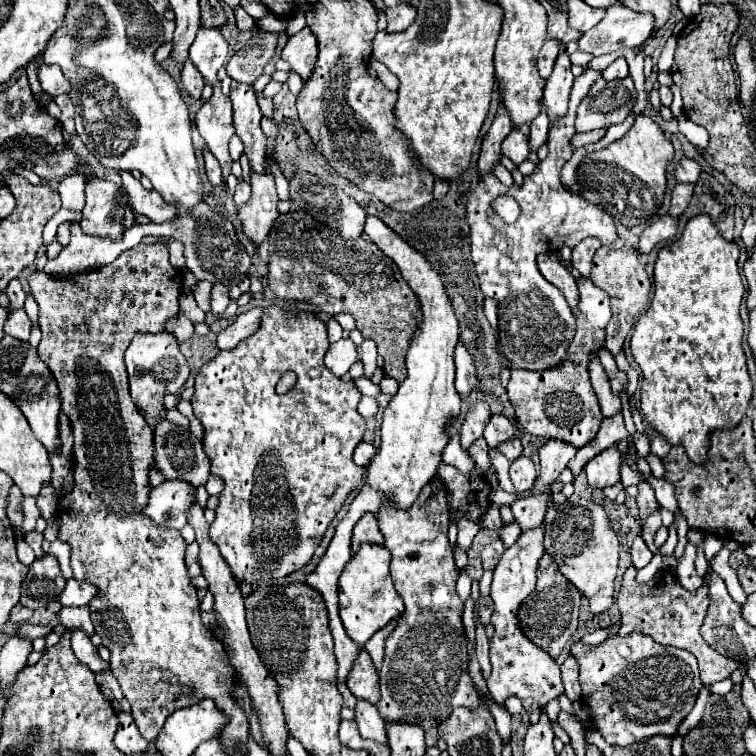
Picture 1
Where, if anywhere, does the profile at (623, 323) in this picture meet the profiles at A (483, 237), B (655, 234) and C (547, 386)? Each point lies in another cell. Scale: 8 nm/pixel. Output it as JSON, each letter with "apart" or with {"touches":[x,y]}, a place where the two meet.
{"A":{"touches":[611,243]},"B":{"touches":[639,253]},"C":{"touches":[609,307]}}

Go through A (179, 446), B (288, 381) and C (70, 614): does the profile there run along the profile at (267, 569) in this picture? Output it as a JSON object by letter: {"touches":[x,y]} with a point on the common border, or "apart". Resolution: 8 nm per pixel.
{"A":{"touches":[205,455]},"B":{"touches":[279,379]},"C":"apart"}

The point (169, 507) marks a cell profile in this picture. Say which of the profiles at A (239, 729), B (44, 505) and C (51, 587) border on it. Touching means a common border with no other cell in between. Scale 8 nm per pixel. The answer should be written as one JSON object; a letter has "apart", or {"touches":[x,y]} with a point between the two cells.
{"A":{"touches":[153,519]},"B":"apart","C":"apart"}

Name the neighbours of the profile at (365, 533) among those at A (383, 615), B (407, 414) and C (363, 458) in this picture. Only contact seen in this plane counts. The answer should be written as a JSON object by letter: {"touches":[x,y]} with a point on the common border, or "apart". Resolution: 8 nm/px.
{"A":{"touches":[369,543]},"B":{"touches":[355,525]},"C":"apart"}

